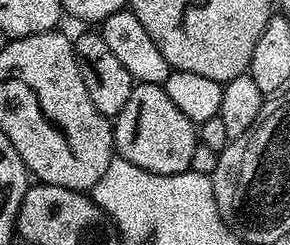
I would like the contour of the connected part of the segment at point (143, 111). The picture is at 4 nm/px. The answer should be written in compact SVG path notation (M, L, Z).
M141 82L133 85L130 100L126 100L126 104L122 104L122 112L114 116L112 141L115 153L130 160L130 164L138 164L138 168L146 168L155 174L181 174L192 165L194 148L198 144L198 130L190 119L182 116L182 111L174 105L174 100L166 96L163 86Z

